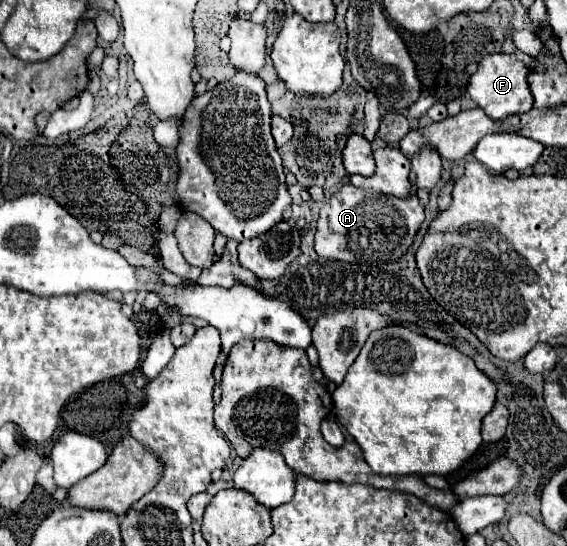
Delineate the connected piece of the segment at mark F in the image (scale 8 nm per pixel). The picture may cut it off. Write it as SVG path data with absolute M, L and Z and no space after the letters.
M493 53L493 55L487 55L479 63L479 69L471 75L469 85L467 85L467 93L487 113L487 117L491 117L495 121L499 121L507 115L527 113L533 107L531 89L527 85L527 73L529 73L529 69L521 61L517 61L515 55Z

